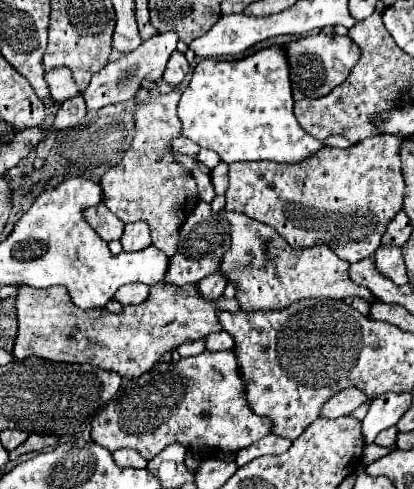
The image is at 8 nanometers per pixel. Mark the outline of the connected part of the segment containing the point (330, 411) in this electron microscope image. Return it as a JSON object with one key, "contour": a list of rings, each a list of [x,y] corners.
{"contour":[[[354,387],[344,389],[344,391],[336,393],[332,399],[328,399],[328,403],[324,403],[320,417],[336,419],[336,417],[342,417],[342,415],[350,415],[356,407],[360,407],[366,401],[368,401],[368,395],[364,395],[362,391],[356,391]]]}

